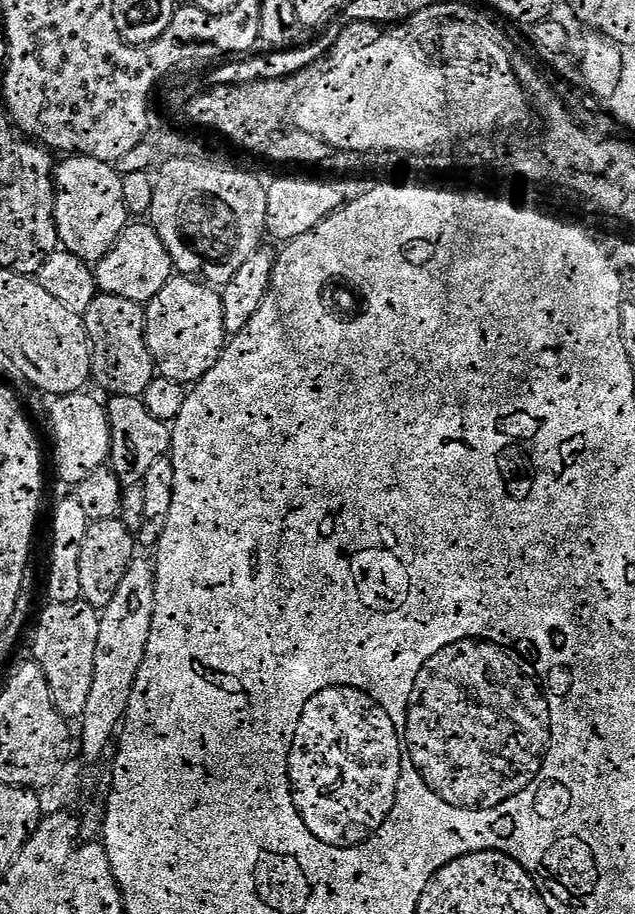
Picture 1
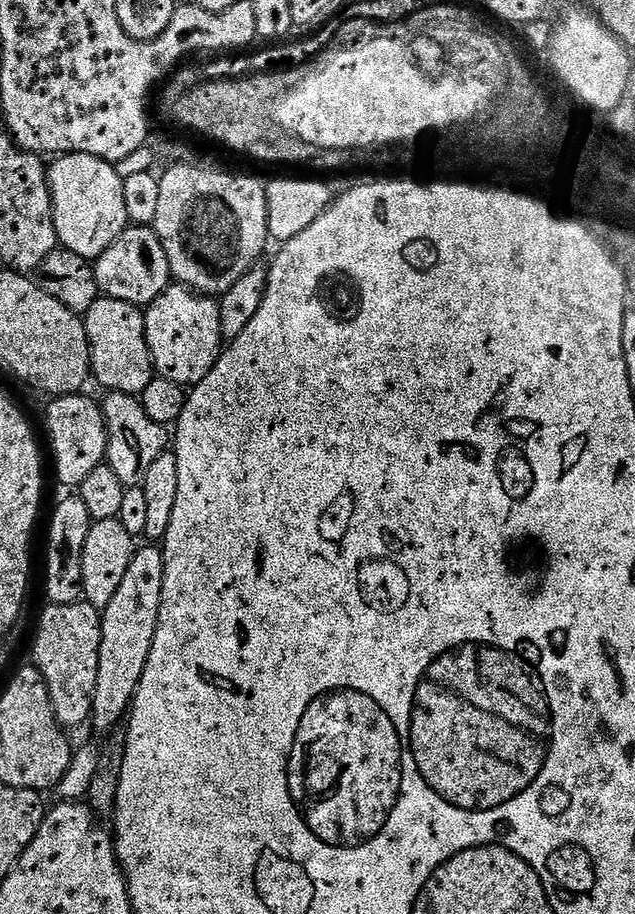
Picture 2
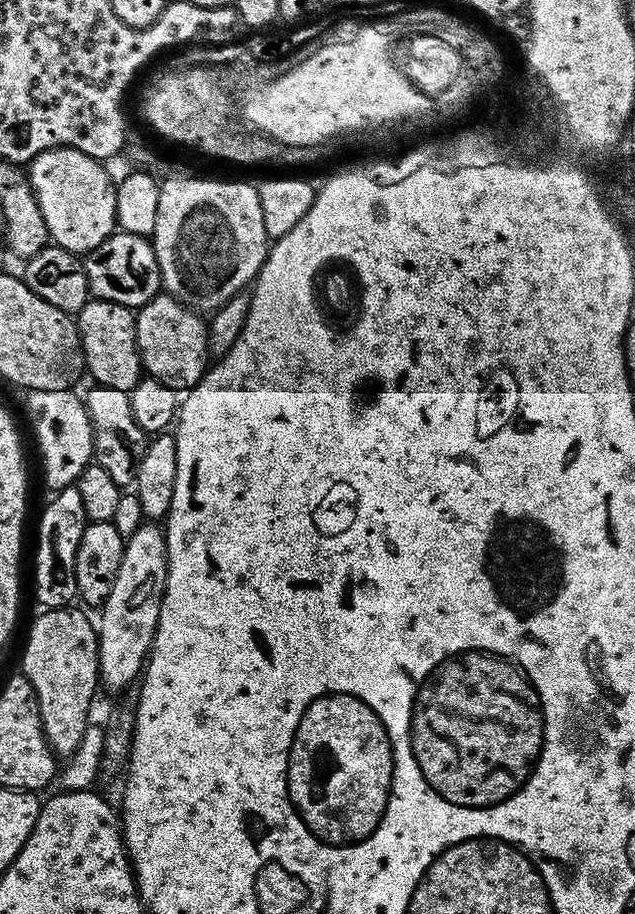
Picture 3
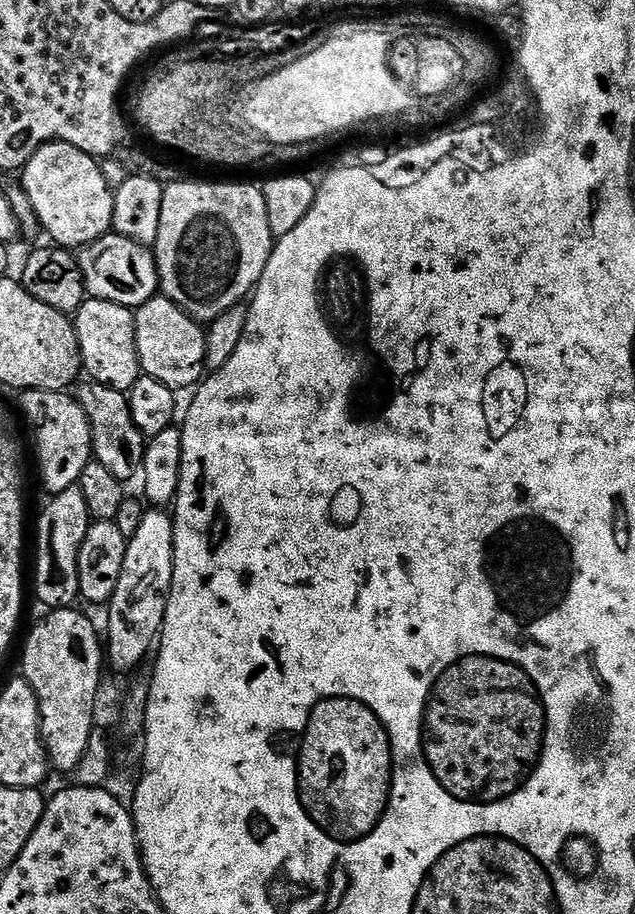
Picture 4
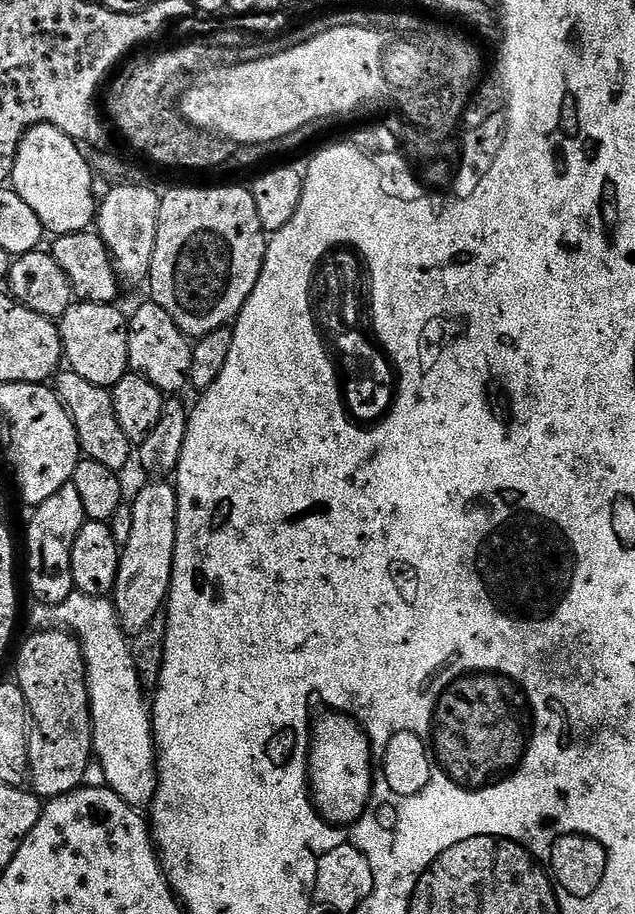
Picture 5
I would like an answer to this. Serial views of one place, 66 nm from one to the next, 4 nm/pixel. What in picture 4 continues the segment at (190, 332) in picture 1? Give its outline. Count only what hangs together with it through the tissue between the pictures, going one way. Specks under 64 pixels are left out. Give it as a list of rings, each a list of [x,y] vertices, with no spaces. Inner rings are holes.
[[[157,294],[151,300],[147,300],[141,308],[135,309],[134,315],[136,317],[136,349],[141,373],[162,382],[167,388],[173,390],[188,387],[191,389],[199,385],[206,372],[205,329],[197,321],[191,320],[179,306],[167,300],[163,294]]]

